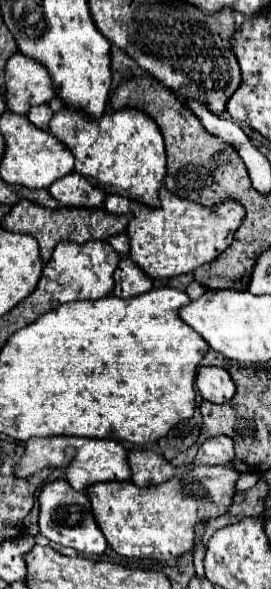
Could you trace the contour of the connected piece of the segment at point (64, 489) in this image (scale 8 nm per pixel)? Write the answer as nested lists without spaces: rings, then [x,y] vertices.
[[[55,479],[51,483],[45,483],[45,487],[39,493],[39,529],[41,535],[45,535],[49,541],[55,541],[65,547],[73,547],[81,553],[95,553],[101,555],[107,547],[105,535],[101,533],[99,525],[95,523],[91,501],[83,491],[75,491],[65,479]]]

